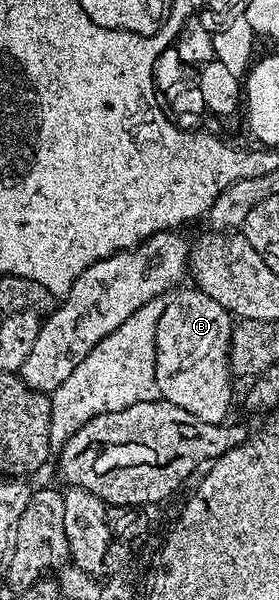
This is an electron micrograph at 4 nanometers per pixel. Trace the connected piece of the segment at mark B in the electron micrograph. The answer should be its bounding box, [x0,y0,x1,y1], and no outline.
[157,288,234,424]

